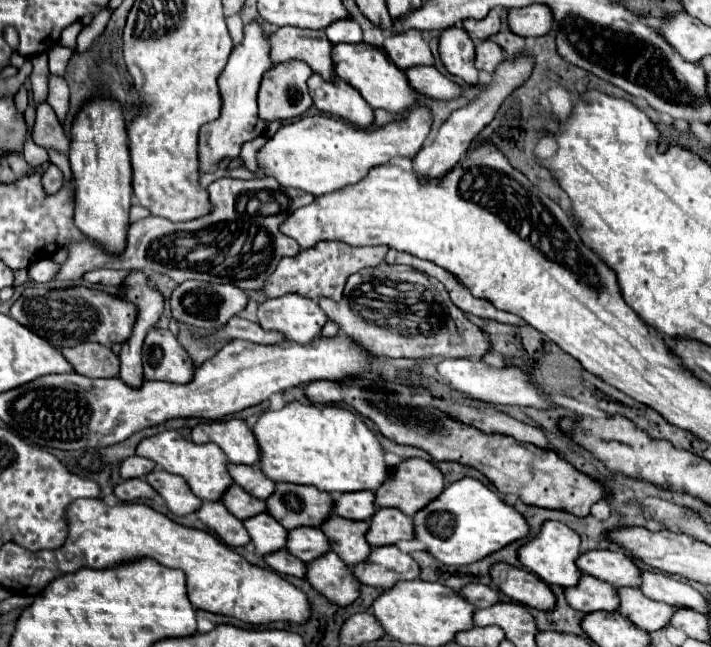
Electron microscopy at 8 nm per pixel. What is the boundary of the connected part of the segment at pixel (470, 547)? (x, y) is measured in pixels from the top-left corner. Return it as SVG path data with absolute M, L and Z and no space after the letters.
M462 478L446 486L438 500L414 514L414 526L416 538L428 546L428 552L442 564L454 566L478 562L500 548L526 538L530 532L526 518L518 510L506 506L498 494L474 478Z

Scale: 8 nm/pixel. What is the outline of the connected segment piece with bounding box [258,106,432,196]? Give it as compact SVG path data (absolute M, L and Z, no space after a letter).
M418 106L412 108L402 120L384 124L376 130L364 130L364 128L356 128L340 118L334 116L326 116L326 114L318 114L318 116L304 116L292 124L282 126L270 140L268 144L258 152L258 164L264 166L268 176L274 176L282 186L290 186L290 188L300 188L306 190L314 196L322 196L328 192L334 192L342 186L354 184L358 180L362 180L368 170L388 164L392 158L414 158L420 148L424 146L428 134L432 128L432 112L426 106Z

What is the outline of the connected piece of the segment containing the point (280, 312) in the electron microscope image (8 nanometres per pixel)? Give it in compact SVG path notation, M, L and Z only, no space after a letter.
M280 296L260 304L258 320L266 330L278 330L292 342L308 344L322 332L328 316L312 298Z

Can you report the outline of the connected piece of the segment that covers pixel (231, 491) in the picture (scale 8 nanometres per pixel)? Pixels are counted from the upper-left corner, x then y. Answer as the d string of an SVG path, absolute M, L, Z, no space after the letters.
M232 484L232 486L226 490L222 504L224 504L234 516L238 516L240 520L248 520L248 518L252 518L252 516L256 516L256 514L260 514L260 512L268 512L268 508L266 508L266 504L264 504L262 500L246 494L238 484Z

